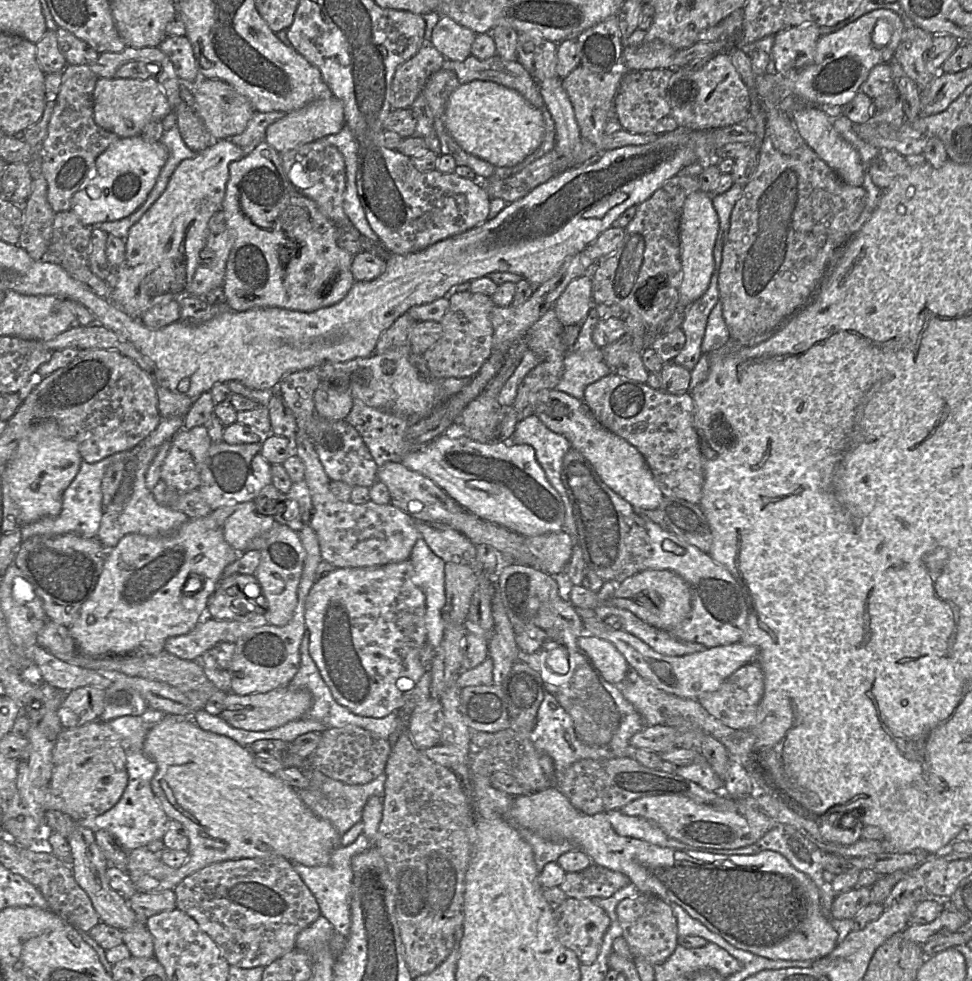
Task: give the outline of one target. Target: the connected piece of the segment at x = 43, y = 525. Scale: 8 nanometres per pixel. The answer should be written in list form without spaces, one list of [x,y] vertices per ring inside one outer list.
[[[137,444],[130,450],[114,453],[98,462],[88,463],[82,461],[77,475],[63,493],[61,512],[56,516],[45,516],[36,522],[24,525],[21,530],[22,540],[32,536],[53,537],[69,533],[77,534],[85,538],[96,537],[103,514],[101,490],[105,472],[117,462],[123,462],[125,465],[128,464],[128,461],[135,461],[139,453],[140,445]]]

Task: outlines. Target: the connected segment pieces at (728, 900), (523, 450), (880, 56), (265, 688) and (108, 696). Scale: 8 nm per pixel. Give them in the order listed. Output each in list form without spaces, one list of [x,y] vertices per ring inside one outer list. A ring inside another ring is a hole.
[[[557,787],[516,796],[512,816],[521,826],[539,836],[555,842],[569,841],[587,854],[592,863],[625,874],[640,893],[678,904],[735,948],[772,960],[815,961],[838,946],[838,933],[823,912],[817,886],[778,852],[764,850],[754,855],[718,855],[661,847],[620,836],[608,821],[607,812],[586,815],[574,808]]]
[[[444,433],[419,450],[407,454],[404,466],[431,479],[458,504],[473,515],[524,537],[564,530],[564,505],[537,462],[535,450],[510,441],[475,441],[465,434]]]
[[[880,9],[862,15],[834,33],[822,35],[817,42],[813,62],[792,77],[779,79],[780,96],[794,95],[808,103],[844,106],[860,91],[874,66],[889,64],[894,58],[904,29],[899,15]],[[880,22],[888,23],[893,31],[890,42],[885,46],[879,46],[872,41],[874,29]]]
[[[309,524],[298,532],[306,556],[303,571],[298,585],[298,603],[292,619],[285,626],[266,624],[257,627],[241,636],[235,643],[235,652],[228,670],[231,681],[231,692],[240,696],[266,693],[288,686],[300,667],[300,645],[306,630],[305,601],[315,582],[315,573],[322,560],[318,538]]]
[[[114,683],[105,689],[104,709],[98,720],[108,723],[123,716],[143,716],[148,711],[147,704],[136,690]]]

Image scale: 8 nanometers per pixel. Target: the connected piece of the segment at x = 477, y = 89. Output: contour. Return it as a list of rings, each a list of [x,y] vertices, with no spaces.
[[[481,80],[460,84],[452,92],[446,105],[445,125],[465,151],[497,167],[520,163],[540,146],[545,133],[542,109],[532,106],[516,90]]]

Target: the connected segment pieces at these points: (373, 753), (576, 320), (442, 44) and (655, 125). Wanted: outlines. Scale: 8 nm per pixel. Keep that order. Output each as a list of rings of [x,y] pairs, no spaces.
[[[355,725],[330,728],[321,733],[317,749],[309,757],[311,767],[348,785],[365,785],[385,772],[391,754],[388,740]]]
[[[588,275],[572,280],[553,305],[564,327],[581,325],[592,307],[592,281]]]
[[[441,16],[436,24],[431,42],[447,61],[464,61],[471,55],[477,34],[459,25],[448,16]]]
[[[672,69],[624,72],[614,99],[614,116],[624,130],[662,135],[679,128],[667,100],[667,87],[672,75]]]

